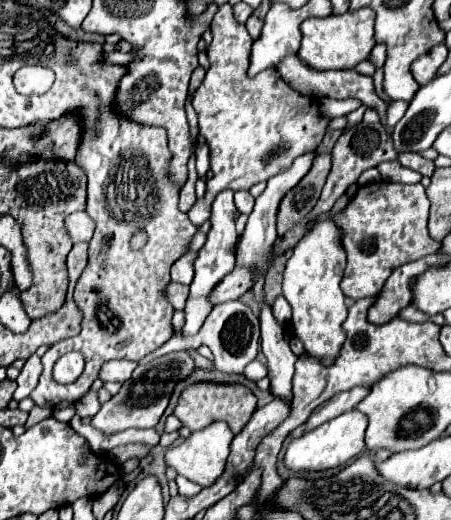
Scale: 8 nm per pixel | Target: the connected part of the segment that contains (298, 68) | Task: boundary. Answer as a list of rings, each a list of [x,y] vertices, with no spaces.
[[[291,54],[287,56],[279,66],[277,66],[281,78],[291,86],[295,88],[297,92],[301,92],[303,96],[313,96],[313,98],[323,98],[323,96],[329,96],[329,98],[357,98],[361,100],[365,106],[373,106],[377,108],[379,112],[380,122],[387,128],[387,132],[392,135],[392,129],[387,126],[386,123],[386,109],[387,104],[383,102],[377,94],[375,94],[375,88],[373,88],[373,78],[371,76],[363,76],[363,74],[357,74],[355,70],[329,70],[329,72],[315,72],[311,68],[307,68],[299,58],[297,54]]]

